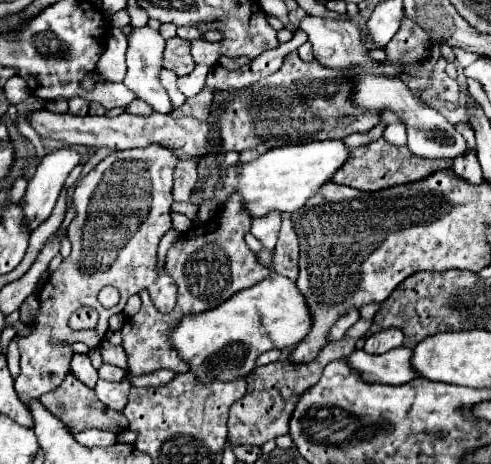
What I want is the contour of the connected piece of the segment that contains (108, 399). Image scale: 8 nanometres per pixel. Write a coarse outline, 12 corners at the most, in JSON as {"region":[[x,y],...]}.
{"region":[[98,380],[96,394],[112,410],[122,410],[132,384]]}

